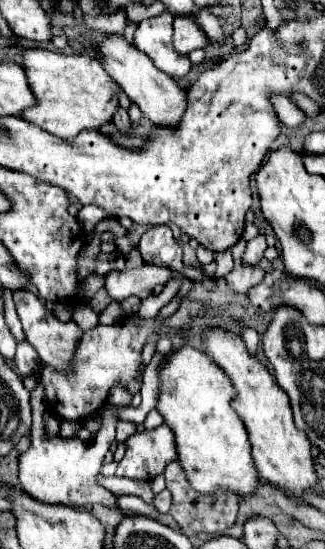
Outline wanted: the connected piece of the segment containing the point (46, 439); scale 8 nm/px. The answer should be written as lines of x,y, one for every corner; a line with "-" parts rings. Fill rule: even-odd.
108,404
104,412
98,416
100,430
96,432
96,442
84,444
76,438
64,438
64,436
48,436
46,424
40,414
34,416
32,424
32,444
28,452
16,458
18,464
18,480
22,488
32,494
36,500
48,502
48,504
70,504
70,506
86,506
86,504
102,504
108,508
116,508
116,496
102,488
96,482
96,476
104,464
104,456
110,450
110,444
116,436
116,424
118,416
116,412
120,406

